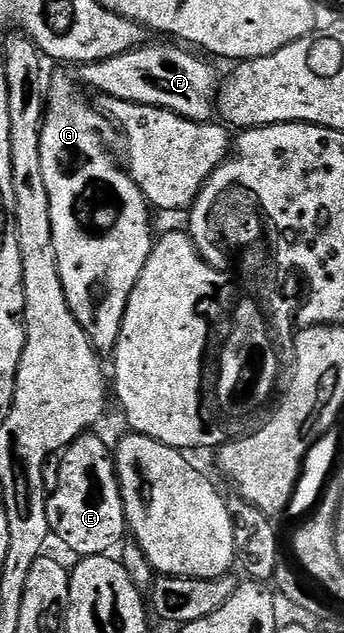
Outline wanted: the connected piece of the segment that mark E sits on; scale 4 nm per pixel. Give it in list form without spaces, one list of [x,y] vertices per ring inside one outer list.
[[[89,431],[77,438],[76,441],[72,441],[68,444],[68,448],[63,450],[62,456],[59,458],[60,470],[56,473],[56,490],[51,490],[48,493],[48,506],[46,507],[46,515],[48,516],[48,528],[56,537],[65,545],[68,549],[73,549],[76,555],[80,557],[99,557],[101,555],[108,555],[113,552],[125,540],[126,537],[126,522],[124,520],[124,500],[120,494],[120,480],[116,477],[116,463],[114,460],[113,450],[108,449],[108,445],[100,437],[95,437],[95,432]]]

